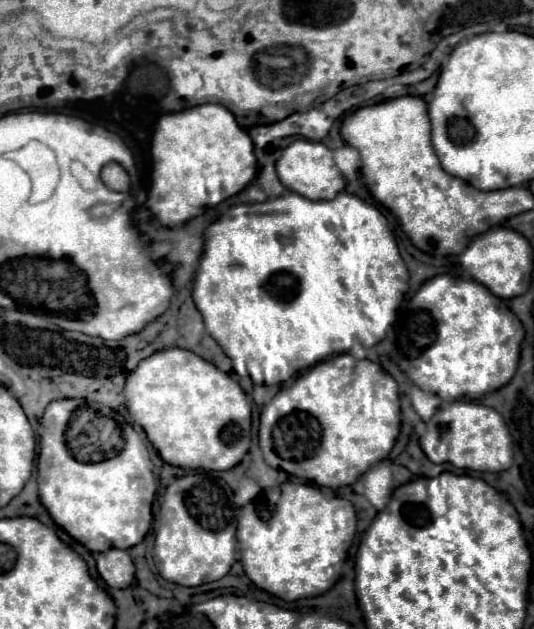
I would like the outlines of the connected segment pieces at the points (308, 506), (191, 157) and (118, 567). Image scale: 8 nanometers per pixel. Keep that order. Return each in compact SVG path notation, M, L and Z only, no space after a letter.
M285 482L281 484L281 494L277 502L271 502L261 496L241 508L237 524L237 542L245 574L257 588L263 588L265 592L279 596L287 602L325 594L341 576L347 550L355 536L355 522L357 518L353 504L336 496L333 490L311 484Z
M201 104L181 112L161 114L151 134L151 188L145 206L167 228L183 224L209 206L241 192L257 172L253 142L221 104Z
M111 548L109 552L95 554L97 570L109 588L127 588L135 580L135 566L127 550Z

